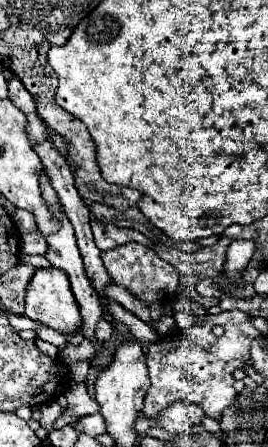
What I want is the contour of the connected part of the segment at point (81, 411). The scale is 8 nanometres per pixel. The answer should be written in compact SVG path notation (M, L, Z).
M71 384L71 386L65 390L65 398L67 398L67 402L69 402L69 406L65 408L63 418L59 418L59 420L54 423L54 429L56 430L63 428L65 424L69 424L71 416L87 416L87 414L99 412L99 404L87 394L85 384Z

